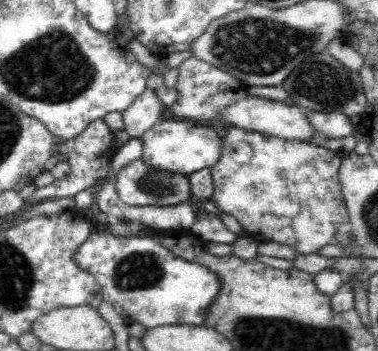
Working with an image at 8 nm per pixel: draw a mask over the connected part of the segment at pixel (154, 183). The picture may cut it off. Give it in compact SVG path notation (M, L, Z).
M136 158L119 170L116 191L128 207L170 206L193 197L188 177L158 173L142 158Z

